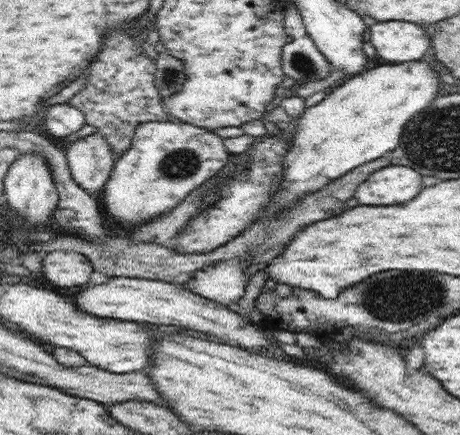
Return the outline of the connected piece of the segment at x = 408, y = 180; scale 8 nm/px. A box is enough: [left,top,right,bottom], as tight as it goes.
[354,165,422,206]

